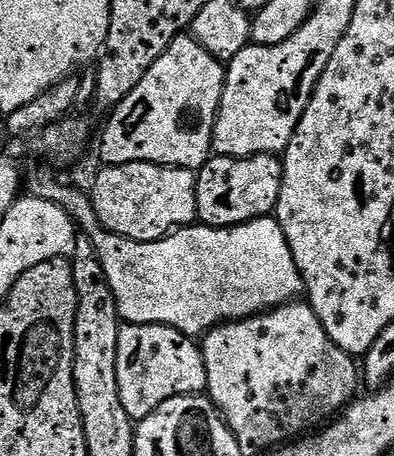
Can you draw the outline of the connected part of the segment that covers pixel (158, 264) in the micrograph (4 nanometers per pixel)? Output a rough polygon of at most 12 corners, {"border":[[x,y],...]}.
{"border":[[45,171],[125,323],[201,337],[305,291],[276,218],[140,243]]}

